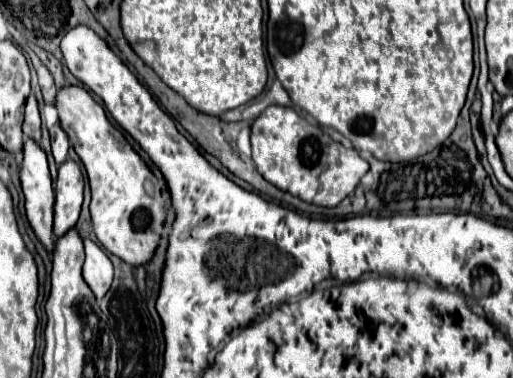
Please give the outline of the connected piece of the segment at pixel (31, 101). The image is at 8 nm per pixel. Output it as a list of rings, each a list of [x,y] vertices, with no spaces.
[[[31,93],[25,105],[25,121],[23,121],[23,133],[27,137],[33,137],[35,141],[41,141],[41,119],[39,119],[39,109],[37,109],[37,99]]]

